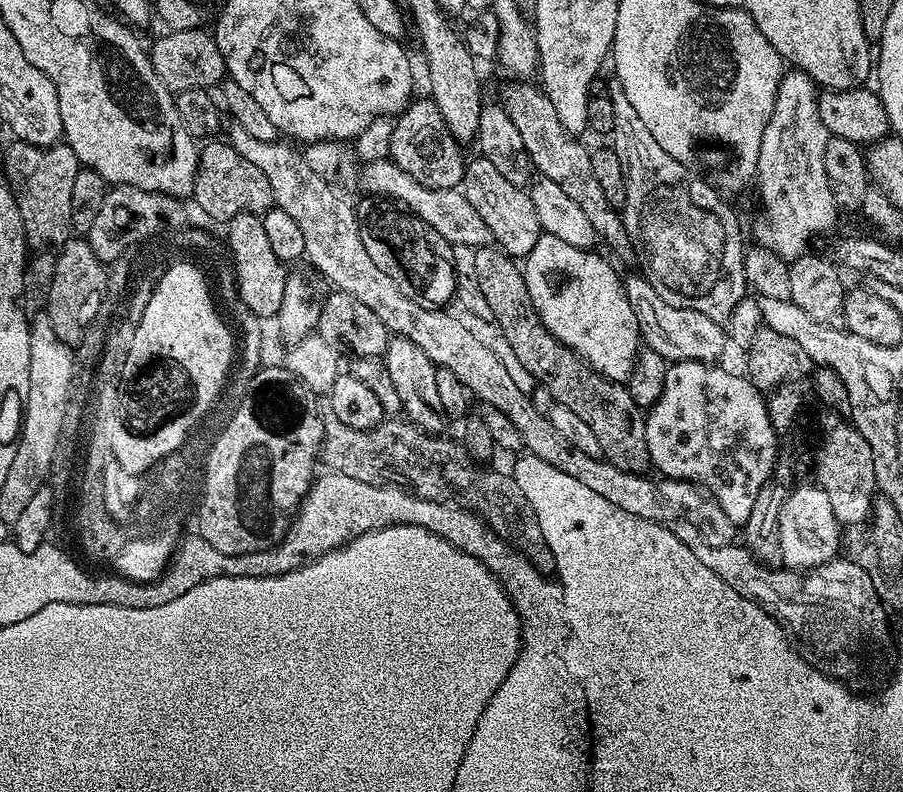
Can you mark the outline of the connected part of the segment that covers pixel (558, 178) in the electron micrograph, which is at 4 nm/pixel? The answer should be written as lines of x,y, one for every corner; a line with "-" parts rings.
512,82
504,94
502,107
507,112
518,133
522,136
522,144
531,167
540,171
543,179
562,186
562,191
586,213
586,219
591,222
597,237
604,240
620,256
633,255
632,240
626,234
623,215
606,202
606,194
602,194
602,186
594,175
592,152
579,144
577,137
562,126
558,118
558,110
554,110
554,102
544,92
543,87
532,82

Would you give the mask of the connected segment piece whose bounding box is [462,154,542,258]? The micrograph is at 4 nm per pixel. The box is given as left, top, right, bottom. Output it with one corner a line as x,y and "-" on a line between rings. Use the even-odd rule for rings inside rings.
481,154
475,158
469,159
464,165
462,191
466,202
470,202
470,206
478,210
478,218
486,222
495,247
513,258
528,256
530,250
534,250
534,242
538,242
542,235
531,195
523,187
505,179
501,171
497,171
497,167

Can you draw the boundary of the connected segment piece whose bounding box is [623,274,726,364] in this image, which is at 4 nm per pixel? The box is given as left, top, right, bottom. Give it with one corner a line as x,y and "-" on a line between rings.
636,274
623,281
624,293
630,302
630,310
634,310
634,318
638,318
640,337
665,362
677,360
697,360
703,364
719,361
726,345
726,332
721,321
706,318
706,314
698,314
693,308
670,306
663,298
658,298
654,286
643,274

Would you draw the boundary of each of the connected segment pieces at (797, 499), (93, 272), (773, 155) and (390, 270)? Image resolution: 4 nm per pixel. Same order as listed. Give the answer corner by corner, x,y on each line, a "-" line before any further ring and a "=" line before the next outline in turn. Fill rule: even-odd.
809,482
793,487
792,493
782,502
782,514
778,514
778,542
782,542
783,567
793,570
817,568
837,559
842,548
842,525
830,506
830,497
820,485
=
69,238
64,241
62,247
55,253
57,265
55,267
53,289
50,290
46,314
50,318
50,326
54,326
54,334
62,338
62,342
75,346
77,336
84,331
84,324
96,312
99,304
99,294
104,288
104,273
96,258
92,256
88,248
85,248
87,239
=
799,70
785,71
784,77
780,80
778,86
778,94
774,102
774,114
770,114
770,122
766,122
766,130
762,134
762,146
758,150
758,166
756,167
756,175
754,177
754,184
760,187
760,204
764,207
764,221
760,224
760,229
757,230
756,236
763,247
768,248
771,252
778,253
782,259
786,261
794,261
799,256
805,255
809,251
808,243
811,242
815,236
820,236
823,232
828,232
836,224
836,215
838,209
834,198
830,194
830,182
826,182
826,142
828,141
828,131
826,126
822,126
822,118
818,118
818,106
816,101
818,99
818,85
811,80
808,75
=
370,195
363,199
361,204
355,205
356,217
362,246
366,246
366,254
370,254
374,266
387,274
410,302
418,302
423,308
443,309
444,303
456,294
455,268
448,241
395,200

